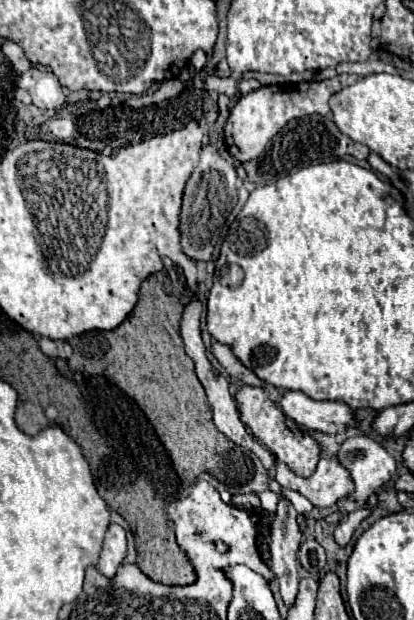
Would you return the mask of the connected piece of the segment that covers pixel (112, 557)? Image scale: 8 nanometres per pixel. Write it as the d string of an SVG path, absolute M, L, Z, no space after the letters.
M110 524L106 534L104 534L104 542L102 542L102 550L98 556L98 572L114 578L118 564L124 560L126 556L126 532L122 526L118 524Z

